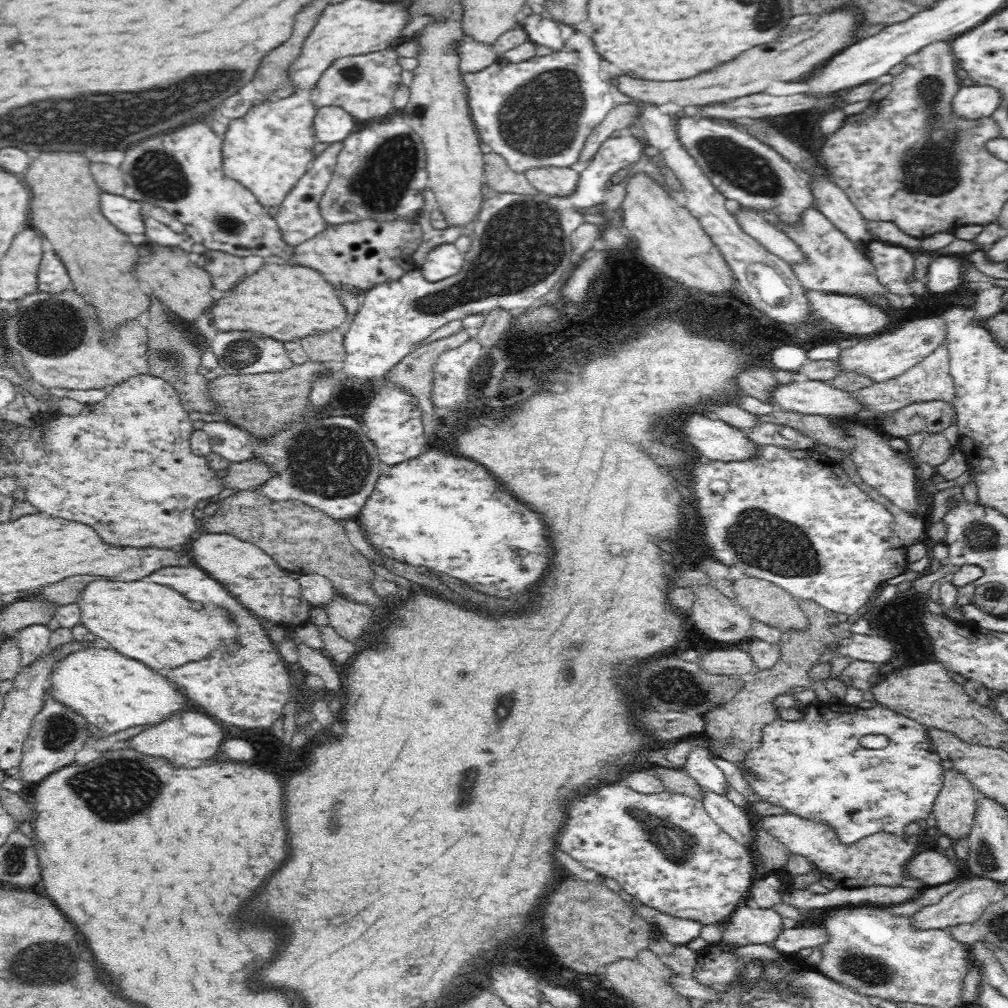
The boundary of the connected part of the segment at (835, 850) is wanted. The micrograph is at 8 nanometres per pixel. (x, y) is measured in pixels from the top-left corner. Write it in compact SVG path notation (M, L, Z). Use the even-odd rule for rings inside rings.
M794 814L768 816L761 822L763 828L776 835L791 853L808 858L840 887L898 886L906 878L904 866L916 856L918 848L916 836L884 831L860 837L850 844L842 843L832 825Z

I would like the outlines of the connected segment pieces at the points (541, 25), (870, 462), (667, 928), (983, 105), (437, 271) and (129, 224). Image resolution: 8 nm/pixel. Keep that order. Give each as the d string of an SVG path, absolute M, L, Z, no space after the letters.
M541 14L522 16L523 28L533 43L550 48L552 52L562 52L567 39L567 33L556 20L546 19Z
M851 422L845 428L853 441L851 457L862 480L872 488L876 488L882 496L886 496L896 508L912 516L918 515L920 502L918 502L918 490L916 490L916 482L919 478L917 467L908 463L902 454L900 457L900 454L882 438L882 435L878 434L877 430L857 422Z
M636 905L636 911L650 923L658 925L662 936L672 942L675 946L686 945L691 940L700 936L701 924L694 920L684 920L682 918L673 918L666 914L660 914L653 908L643 905Z
M990 85L961 86L952 107L968 119L989 117L1002 104L1002 91Z
M455 243L441 244L428 252L424 264L417 269L428 282L438 282L458 274L464 259L464 254L455 247Z
M103 193L101 212L103 216L120 232L128 236L144 235L143 210L147 205L141 201L127 200L123 196Z

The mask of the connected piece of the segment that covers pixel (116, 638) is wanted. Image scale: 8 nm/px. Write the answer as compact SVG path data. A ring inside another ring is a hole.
M94 580L78 592L76 606L80 610L79 626L108 642L114 652L140 660L154 670L176 668L204 658L220 640L232 642L228 618L220 610L196 610L178 592L154 582Z

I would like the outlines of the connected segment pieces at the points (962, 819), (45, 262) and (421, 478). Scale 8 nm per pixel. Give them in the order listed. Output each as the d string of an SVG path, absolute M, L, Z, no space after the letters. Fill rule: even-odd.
M944 769L941 787L932 801L936 828L953 841L966 837L974 821L977 794L963 774Z
M52 251L42 254L42 260L37 268L37 283L39 292L48 294L58 294L72 289L71 280L63 264Z
M432 450L404 464L389 465L389 468L386 476L378 478L374 492L356 518L375 550L414 566L426 566L458 580L478 584L484 592L498 592L498 596L512 594L518 598L538 580L538 572L542 572L542 564L546 564L546 540L542 540L538 516L526 512L516 500L510 500L478 464Z

